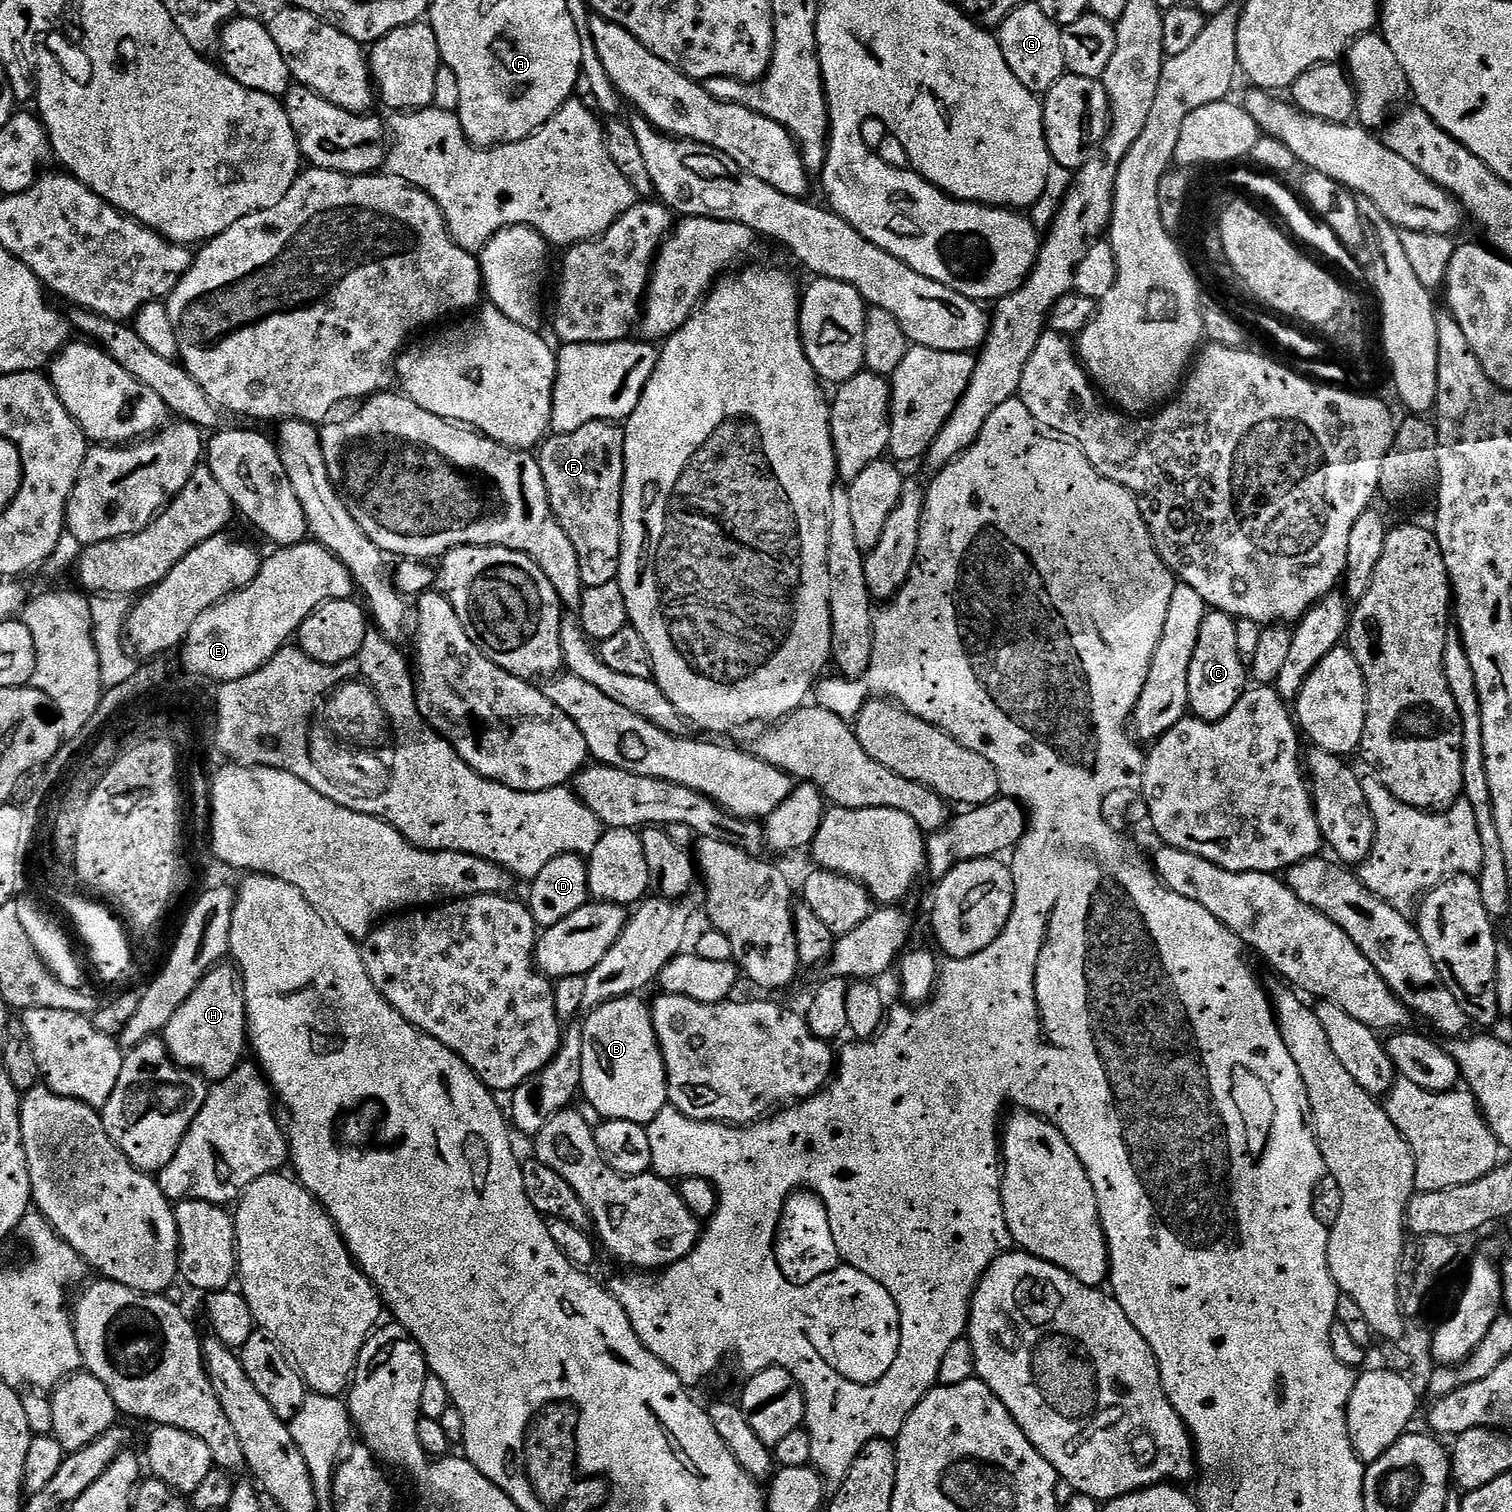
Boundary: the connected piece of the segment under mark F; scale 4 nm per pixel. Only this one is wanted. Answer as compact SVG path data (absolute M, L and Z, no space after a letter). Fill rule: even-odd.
M595 420L573 432L552 434L539 445L538 459L552 512L578 554L580 583L587 589L615 581L620 575L623 431L615 423Z

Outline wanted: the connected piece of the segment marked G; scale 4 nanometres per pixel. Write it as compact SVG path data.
M1035 2L1021 3L1019 8L1010 13L999 25L998 39L1000 49L1018 82L1026 86L1026 90L1037 94L1047 94L1066 74L1064 63L1066 54L1062 54L1062 28L1046 14Z

